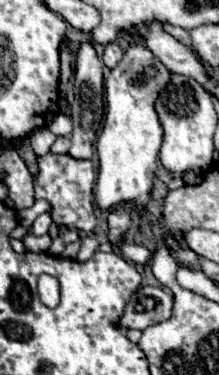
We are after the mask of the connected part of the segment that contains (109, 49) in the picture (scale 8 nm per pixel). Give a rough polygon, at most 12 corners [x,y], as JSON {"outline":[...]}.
{"outline":[[106,44],[102,62],[114,68],[124,50],[118,44]]}

